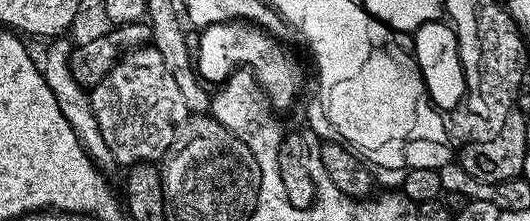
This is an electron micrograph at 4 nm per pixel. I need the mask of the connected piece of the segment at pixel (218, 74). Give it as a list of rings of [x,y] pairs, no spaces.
[[[237,20],[211,24],[202,28],[199,35],[198,41],[195,41],[195,60],[196,71],[202,82],[221,85],[239,66],[245,66],[251,70],[259,86],[267,94],[274,110],[280,111],[292,105],[297,93],[297,71],[282,48],[284,46],[264,29],[248,21]]]

